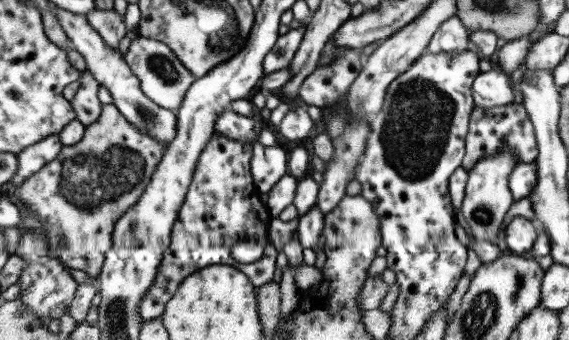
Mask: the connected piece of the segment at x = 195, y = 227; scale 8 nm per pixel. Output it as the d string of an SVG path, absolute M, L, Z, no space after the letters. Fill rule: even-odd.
M220 132L209 140L208 146L201 153L193 183L189 186L185 203L181 206L180 216L174 225L172 244L165 250L165 259L152 288L141 300L140 316L143 321L162 317L185 278L208 266L220 264L235 267L248 274L257 288L273 282L278 252L268 244L267 238L273 215L269 205L259 200L251 175L251 157L253 144L249 142L231 139ZM244 241L266 245L264 256L253 265L245 265L233 257L233 246Z

